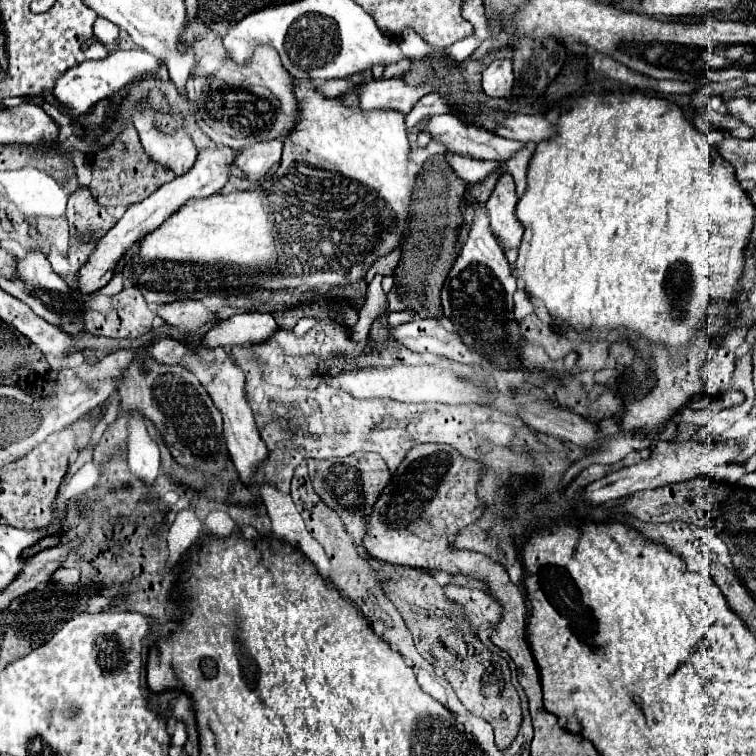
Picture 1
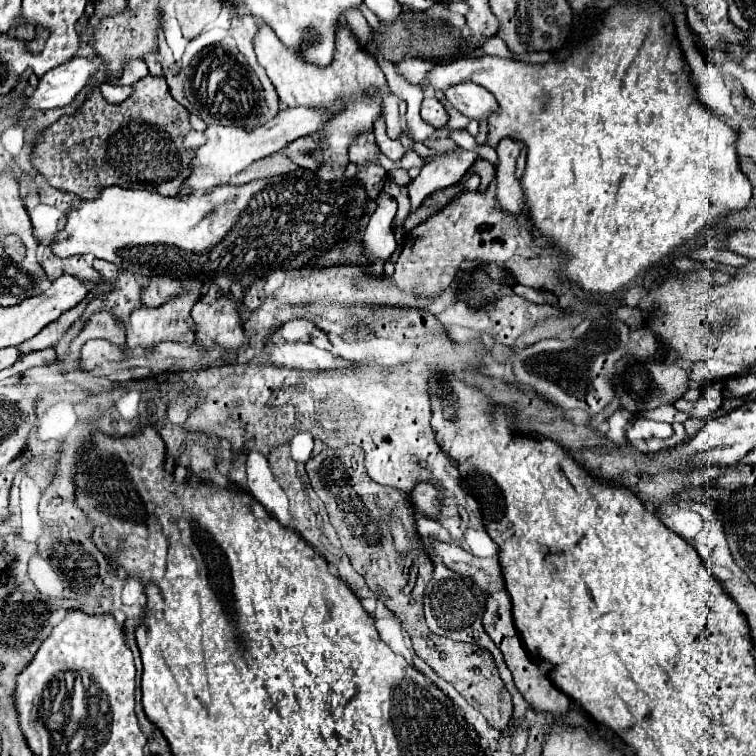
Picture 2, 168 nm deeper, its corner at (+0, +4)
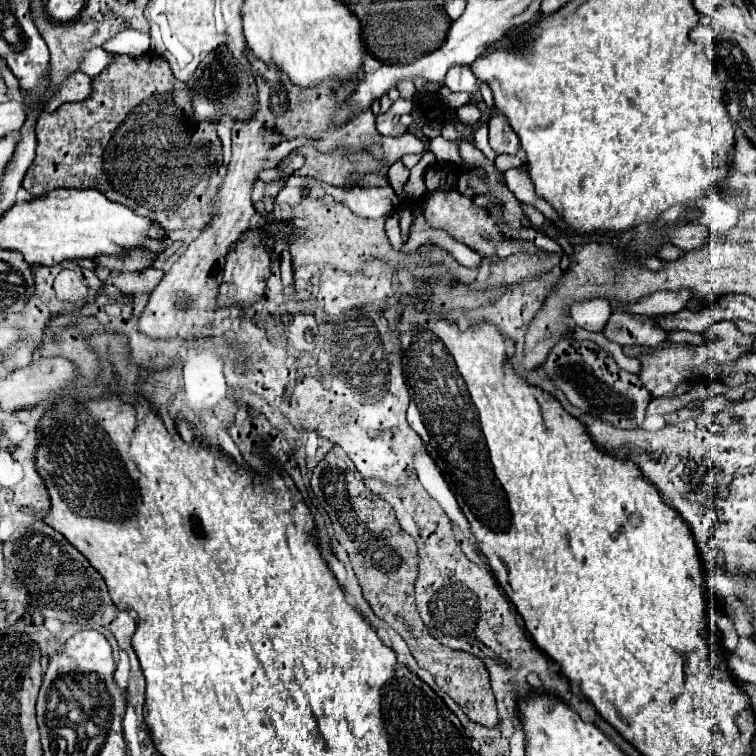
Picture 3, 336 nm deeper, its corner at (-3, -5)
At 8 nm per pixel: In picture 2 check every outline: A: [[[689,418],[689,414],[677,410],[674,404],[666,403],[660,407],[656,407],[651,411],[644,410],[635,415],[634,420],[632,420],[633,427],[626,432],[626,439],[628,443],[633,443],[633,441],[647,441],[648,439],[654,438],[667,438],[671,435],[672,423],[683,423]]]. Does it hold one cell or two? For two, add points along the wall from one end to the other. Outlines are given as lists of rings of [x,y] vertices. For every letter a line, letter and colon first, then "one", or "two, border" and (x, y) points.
A: two, border (635, 417), (646, 417), (657, 421), (665, 421), (669, 424)

